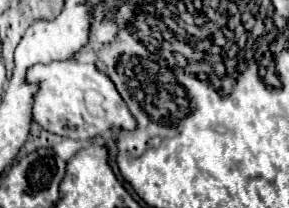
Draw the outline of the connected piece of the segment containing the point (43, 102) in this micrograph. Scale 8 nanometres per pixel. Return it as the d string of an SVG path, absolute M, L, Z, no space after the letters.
M89 44L81 48L69 61L33 65L27 71L25 81L37 85L31 111L33 121L37 121L49 133L85 141L115 127L135 129L133 115L129 113L115 85L99 71L99 60Z

